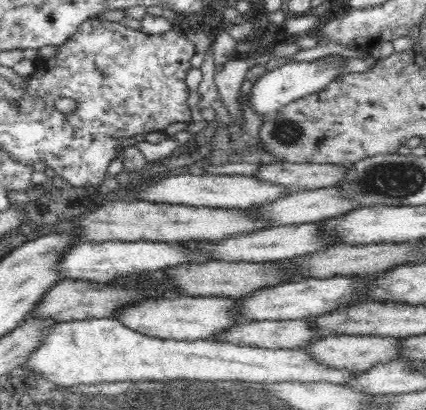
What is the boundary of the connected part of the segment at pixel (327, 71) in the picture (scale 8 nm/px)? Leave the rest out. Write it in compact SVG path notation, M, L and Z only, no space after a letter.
M338 56L329 60L313 60L313 61L290 61L281 67L261 75L255 81L255 85L251 87L251 104L255 114L261 116L272 115L279 111L281 108L286 107L289 103L293 103L297 99L311 95L315 91L323 91L335 77L343 74L343 63L346 57Z

